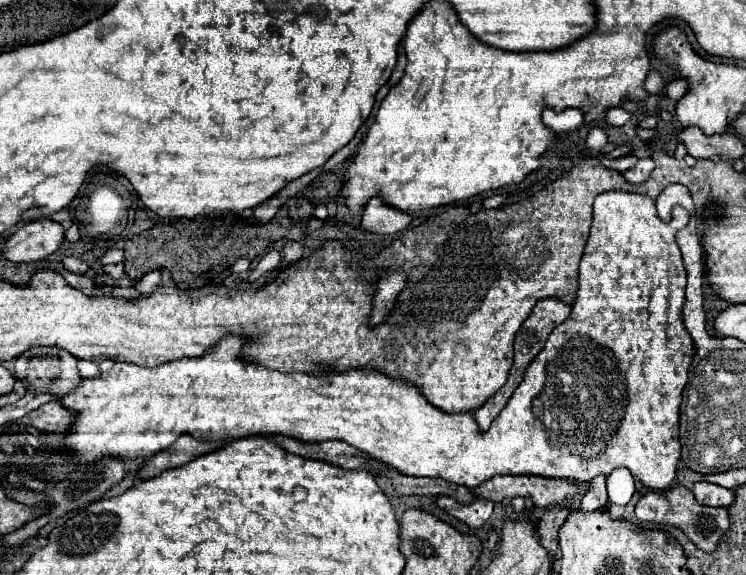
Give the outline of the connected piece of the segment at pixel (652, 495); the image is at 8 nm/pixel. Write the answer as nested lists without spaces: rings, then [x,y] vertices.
[[[672,486],[666,492],[646,492],[638,500],[638,520],[640,522],[656,522],[656,524],[672,524],[680,528],[702,552],[716,552],[722,536],[730,526],[730,514],[726,508],[702,506],[694,500],[694,494],[684,486]]]

